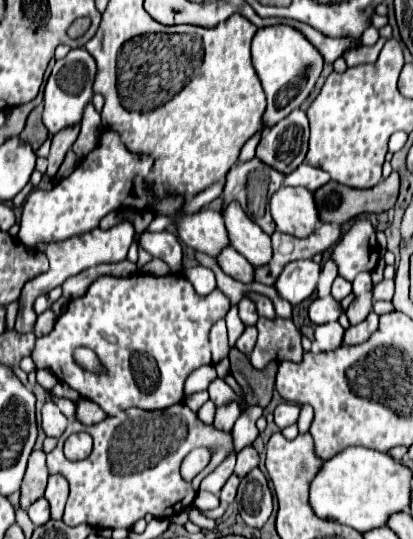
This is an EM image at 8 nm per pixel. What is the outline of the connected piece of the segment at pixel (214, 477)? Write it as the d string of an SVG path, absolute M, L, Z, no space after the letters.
M228 456L212 474L208 474L202 480L200 490L208 490L212 494L220 494L220 488L226 484L228 476L234 472L234 462L236 462L236 456Z

